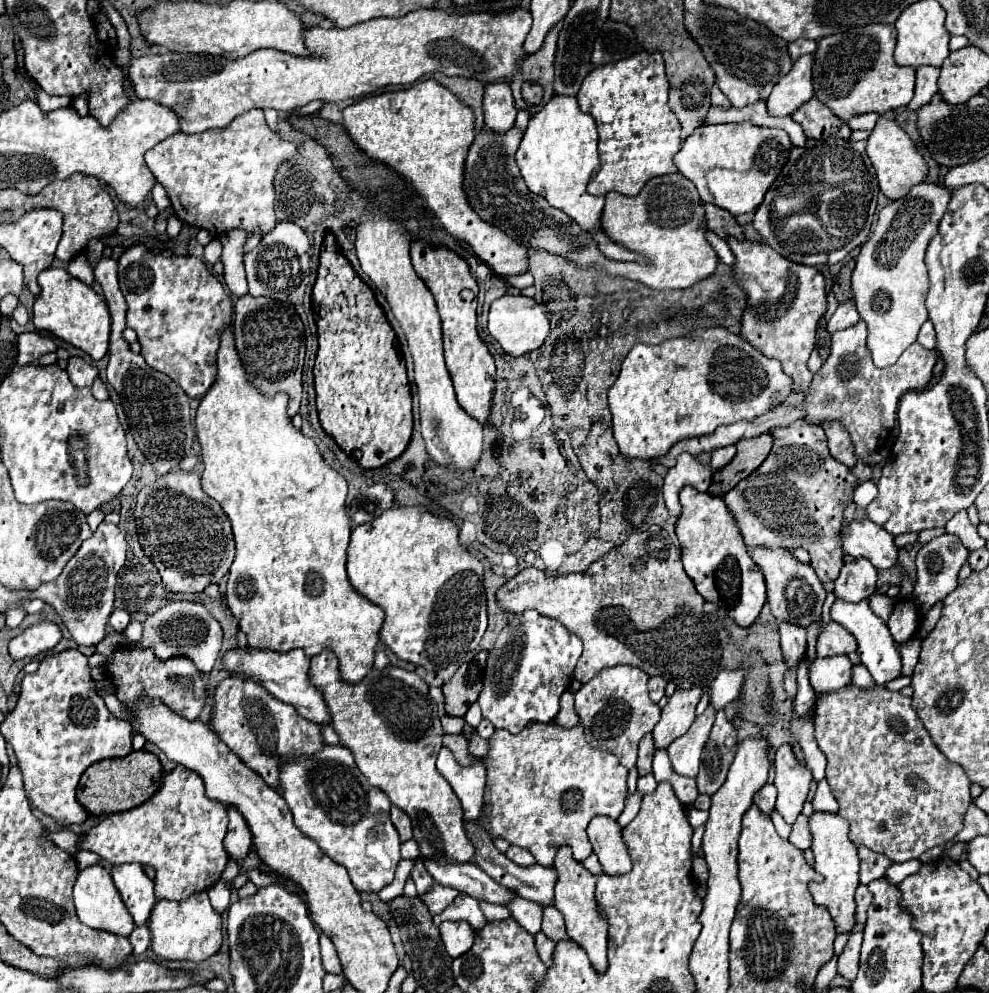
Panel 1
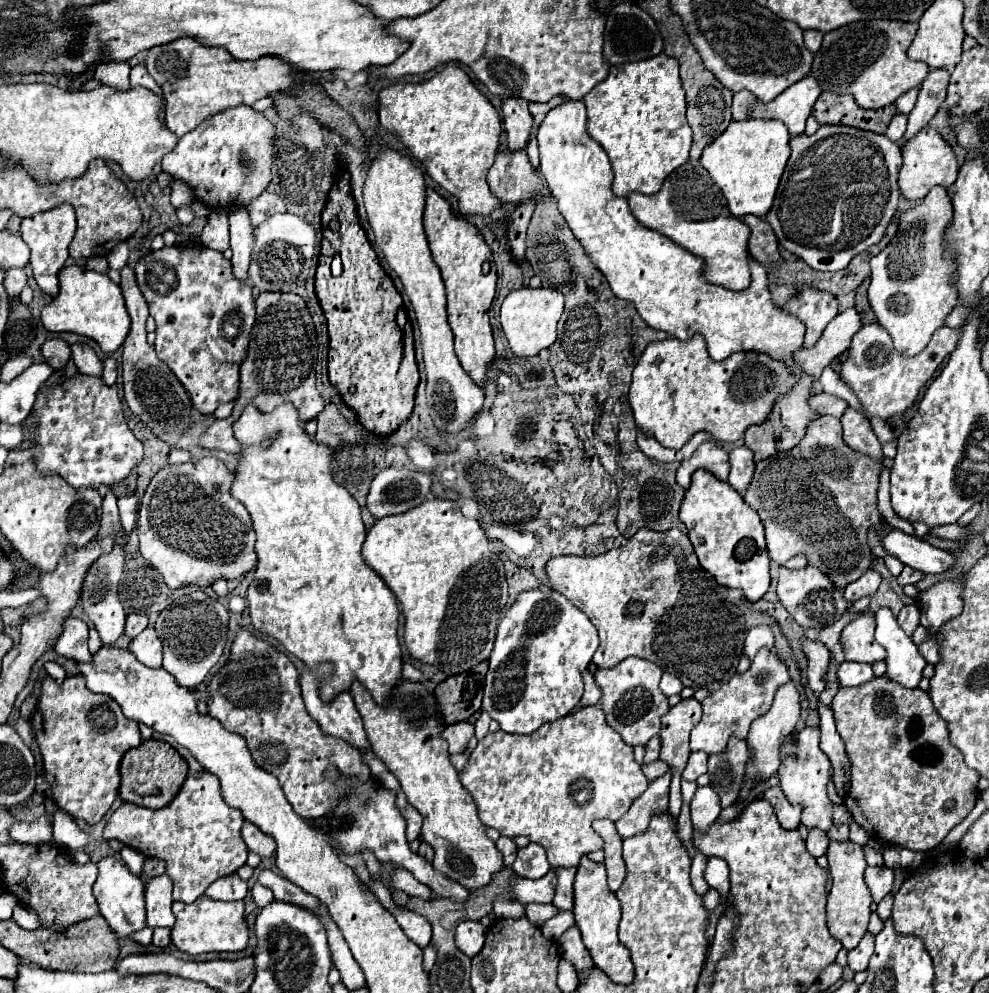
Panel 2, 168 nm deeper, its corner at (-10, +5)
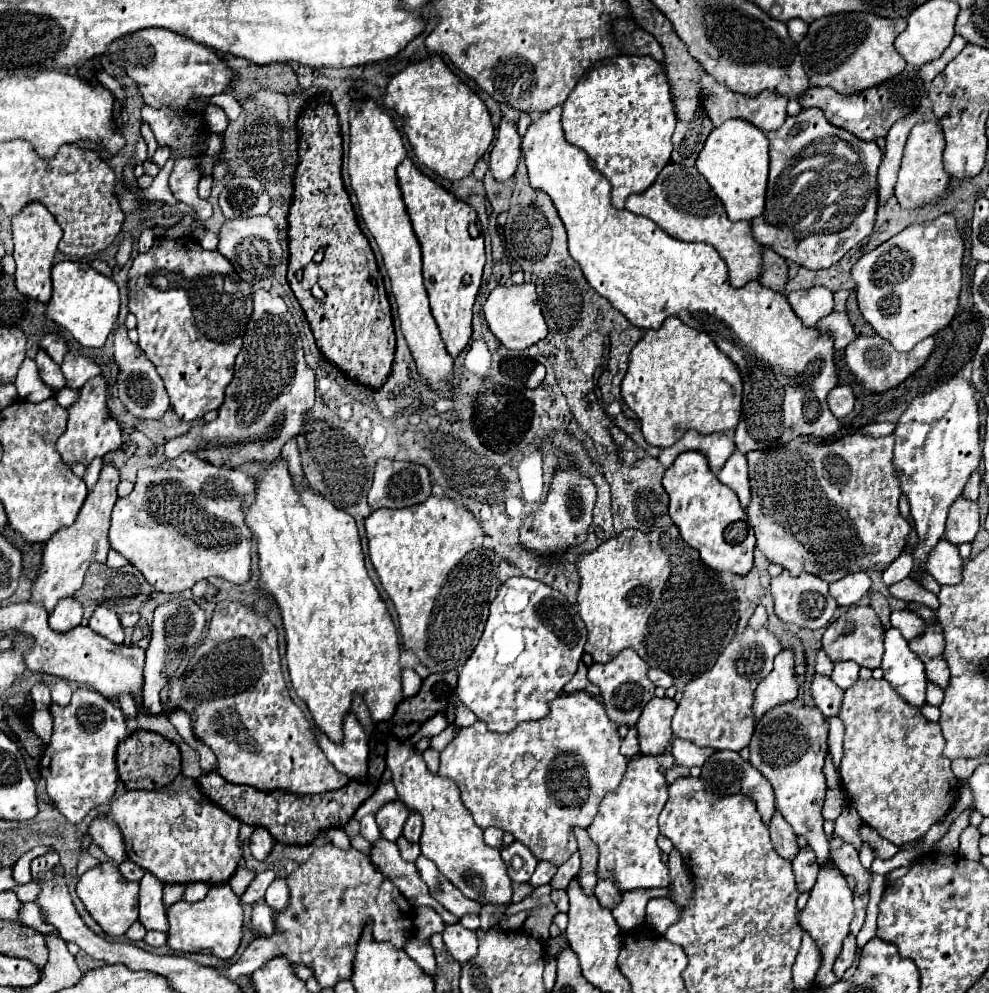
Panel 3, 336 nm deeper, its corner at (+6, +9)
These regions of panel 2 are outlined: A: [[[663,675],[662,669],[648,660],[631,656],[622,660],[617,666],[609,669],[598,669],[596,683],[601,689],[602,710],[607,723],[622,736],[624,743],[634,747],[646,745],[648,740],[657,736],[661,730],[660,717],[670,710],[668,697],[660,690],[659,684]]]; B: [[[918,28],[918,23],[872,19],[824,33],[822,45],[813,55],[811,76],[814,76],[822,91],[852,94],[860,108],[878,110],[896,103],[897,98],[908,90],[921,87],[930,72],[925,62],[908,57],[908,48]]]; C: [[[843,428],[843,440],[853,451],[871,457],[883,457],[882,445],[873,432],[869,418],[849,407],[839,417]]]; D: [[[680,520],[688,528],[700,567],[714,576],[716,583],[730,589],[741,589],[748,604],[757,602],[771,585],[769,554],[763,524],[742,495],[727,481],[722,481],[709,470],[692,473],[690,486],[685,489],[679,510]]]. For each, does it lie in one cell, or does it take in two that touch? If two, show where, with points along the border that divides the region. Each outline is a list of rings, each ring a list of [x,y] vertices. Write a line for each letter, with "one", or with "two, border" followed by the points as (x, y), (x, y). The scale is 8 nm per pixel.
A: one
B: one
C: one
D: one

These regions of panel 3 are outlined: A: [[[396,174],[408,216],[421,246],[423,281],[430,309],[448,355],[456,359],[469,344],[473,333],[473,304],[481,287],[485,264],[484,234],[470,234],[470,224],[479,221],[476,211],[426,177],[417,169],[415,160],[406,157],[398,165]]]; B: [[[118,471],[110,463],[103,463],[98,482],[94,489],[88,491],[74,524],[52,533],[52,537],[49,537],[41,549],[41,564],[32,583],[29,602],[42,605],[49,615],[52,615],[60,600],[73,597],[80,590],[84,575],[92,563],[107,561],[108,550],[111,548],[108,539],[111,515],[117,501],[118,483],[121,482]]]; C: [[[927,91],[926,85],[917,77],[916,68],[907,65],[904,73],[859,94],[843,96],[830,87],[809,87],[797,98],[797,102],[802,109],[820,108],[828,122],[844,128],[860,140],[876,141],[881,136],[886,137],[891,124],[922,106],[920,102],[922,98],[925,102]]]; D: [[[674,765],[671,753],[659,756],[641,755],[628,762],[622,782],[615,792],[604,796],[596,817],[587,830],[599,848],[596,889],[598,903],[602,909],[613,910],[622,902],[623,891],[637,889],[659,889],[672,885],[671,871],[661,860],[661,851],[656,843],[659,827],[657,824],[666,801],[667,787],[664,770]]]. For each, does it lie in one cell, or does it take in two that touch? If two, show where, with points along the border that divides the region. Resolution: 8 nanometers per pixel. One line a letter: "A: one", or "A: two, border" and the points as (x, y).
A: one
B: one
C: one
D: two, border (599, 879), (612, 876), (622, 891)

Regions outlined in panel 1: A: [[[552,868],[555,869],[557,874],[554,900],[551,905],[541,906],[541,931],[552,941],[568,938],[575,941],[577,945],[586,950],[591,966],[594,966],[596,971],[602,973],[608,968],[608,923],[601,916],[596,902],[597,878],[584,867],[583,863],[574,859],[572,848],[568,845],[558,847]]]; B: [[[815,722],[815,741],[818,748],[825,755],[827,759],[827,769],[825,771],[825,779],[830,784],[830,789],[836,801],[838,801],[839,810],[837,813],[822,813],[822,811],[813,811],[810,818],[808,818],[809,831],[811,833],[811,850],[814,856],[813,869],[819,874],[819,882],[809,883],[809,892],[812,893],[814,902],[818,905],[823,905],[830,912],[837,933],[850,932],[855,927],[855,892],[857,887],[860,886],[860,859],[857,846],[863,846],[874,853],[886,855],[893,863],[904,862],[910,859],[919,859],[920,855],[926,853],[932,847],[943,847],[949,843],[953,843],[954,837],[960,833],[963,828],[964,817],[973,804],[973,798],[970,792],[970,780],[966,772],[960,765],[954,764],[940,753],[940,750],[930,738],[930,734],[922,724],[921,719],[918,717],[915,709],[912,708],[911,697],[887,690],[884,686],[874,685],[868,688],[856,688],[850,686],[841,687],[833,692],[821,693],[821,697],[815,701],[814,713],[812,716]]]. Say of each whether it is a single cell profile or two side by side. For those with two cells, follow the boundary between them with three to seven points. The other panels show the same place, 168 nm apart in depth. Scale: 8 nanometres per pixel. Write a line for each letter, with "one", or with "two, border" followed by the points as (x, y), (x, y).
A: two, border (553, 904), (563, 917), (564, 928), (569, 937)
B: two, border (837, 813), (846, 821), (848, 837), (856, 846)

